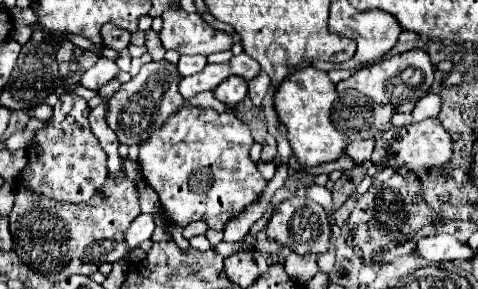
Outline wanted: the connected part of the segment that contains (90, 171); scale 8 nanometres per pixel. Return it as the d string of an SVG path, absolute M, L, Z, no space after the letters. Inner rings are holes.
M61 94L45 126L33 134L31 148L35 148L37 162L27 162L27 166L21 170L19 182L35 194L51 200L83 204L89 202L93 194L97 194L101 184L105 184L105 178L109 174L107 154L91 132L89 106L79 96Z

